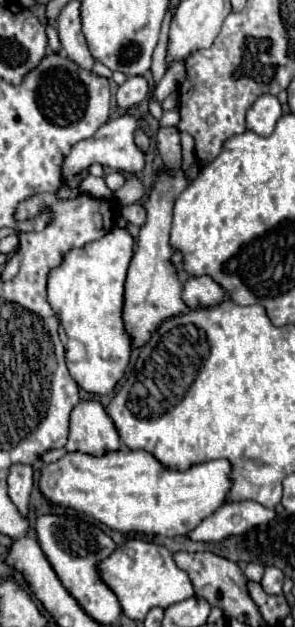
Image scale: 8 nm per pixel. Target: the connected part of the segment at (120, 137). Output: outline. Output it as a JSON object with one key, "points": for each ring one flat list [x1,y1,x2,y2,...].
{"points":[[130,113,120,115,118,119,106,121,98,129,98,133,94,133,94,137,74,145,74,149,70,151,70,155,64,161,64,171,62,171,64,183,70,185,70,187,78,187,78,183,86,177,88,167,92,163,102,163,104,167,122,169,122,171,130,171,130,173,142,171,144,169,144,153,134,145,134,133,140,127,142,119,144,119,144,115,130,115]]}

